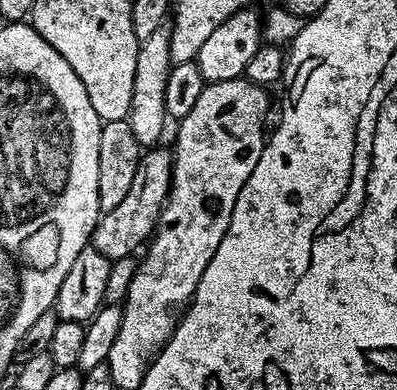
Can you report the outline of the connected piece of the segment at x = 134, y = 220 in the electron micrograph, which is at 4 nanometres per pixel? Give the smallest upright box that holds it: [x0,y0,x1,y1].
[92,146,173,262]

